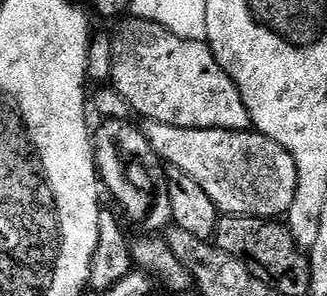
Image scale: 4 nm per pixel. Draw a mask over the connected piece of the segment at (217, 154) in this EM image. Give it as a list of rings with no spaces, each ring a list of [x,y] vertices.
[[[144,120],[142,129],[162,162],[192,178],[227,217],[275,219],[288,214],[298,188],[295,158],[286,147],[256,131],[189,129]]]

